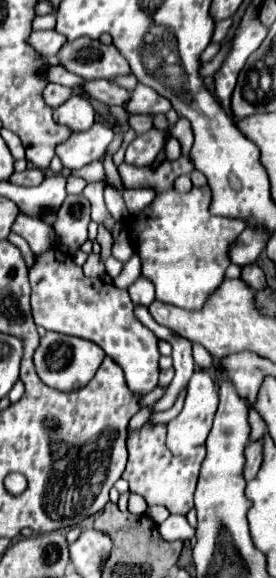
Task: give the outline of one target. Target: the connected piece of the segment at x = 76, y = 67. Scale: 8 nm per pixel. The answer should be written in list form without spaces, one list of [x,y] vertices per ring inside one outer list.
[[[73,40],[65,42],[61,52],[57,54],[63,62],[63,68],[69,72],[75,72],[83,76],[85,80],[95,78],[115,78],[115,76],[127,76],[131,74],[129,62],[117,52],[113,44],[103,46],[99,40]]]

